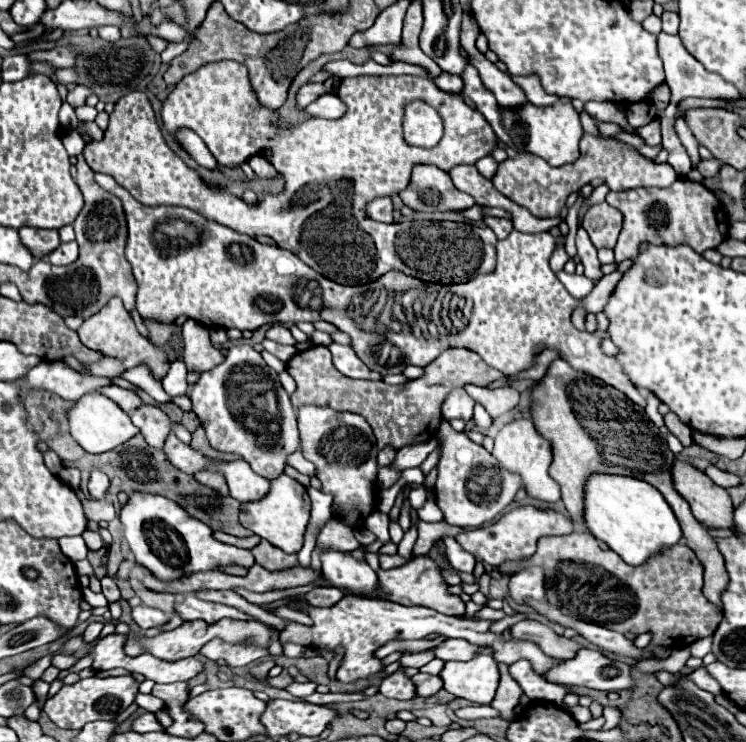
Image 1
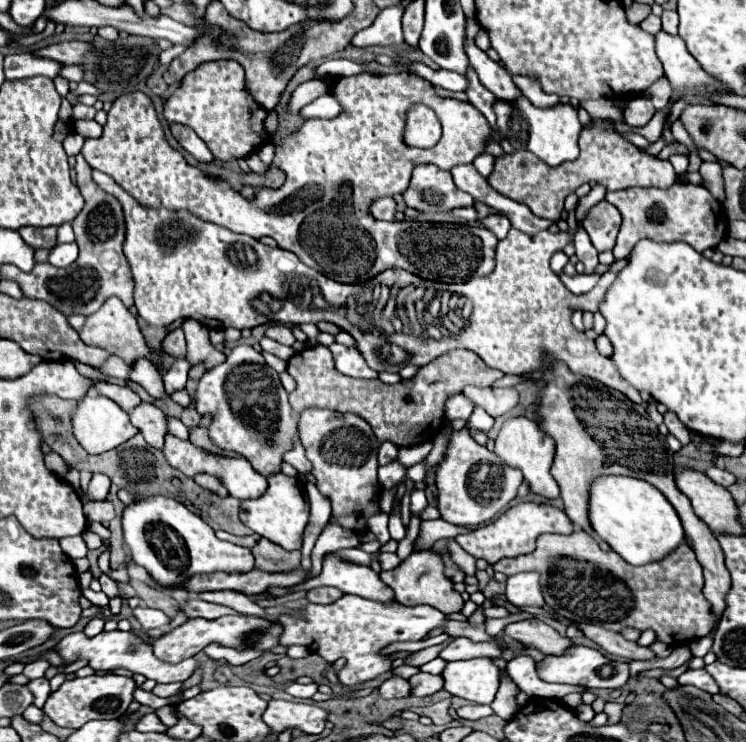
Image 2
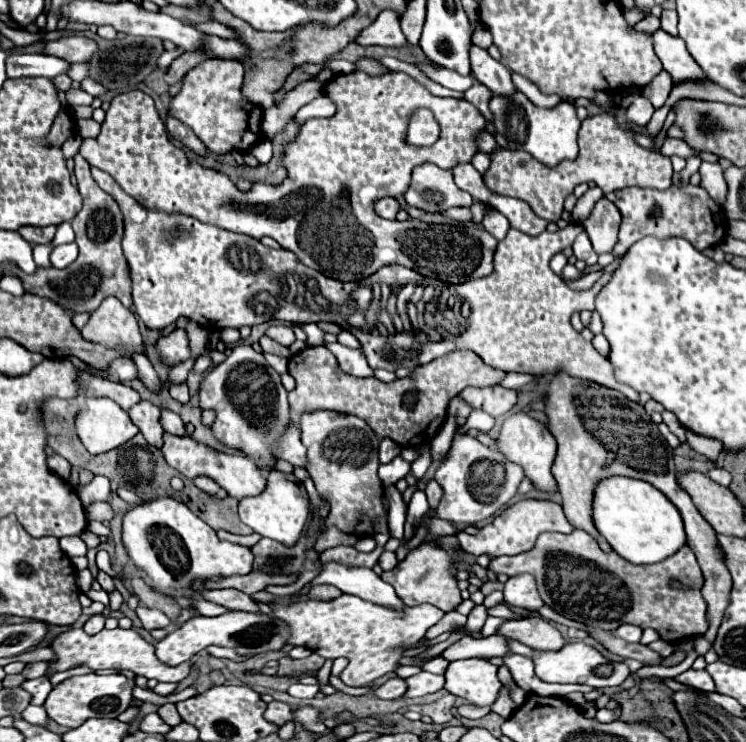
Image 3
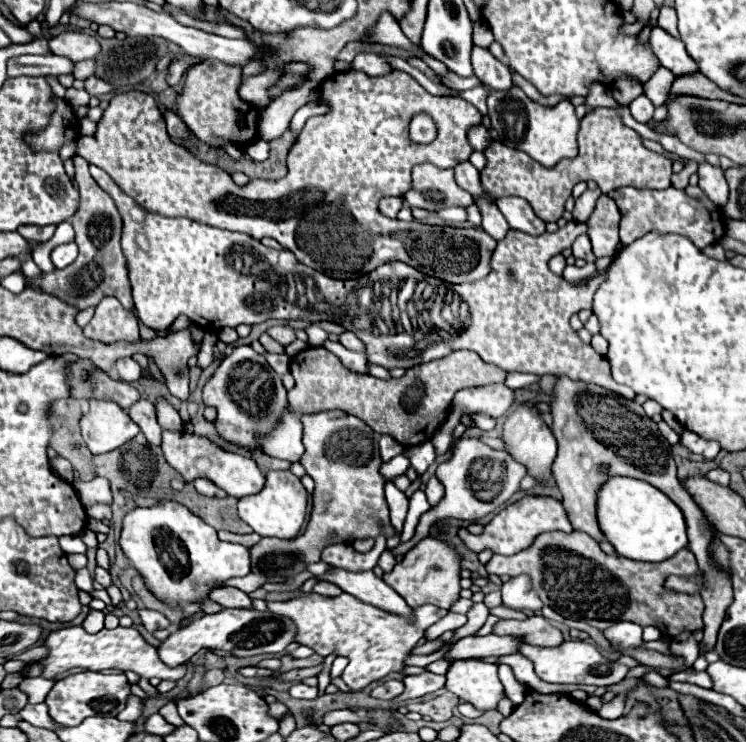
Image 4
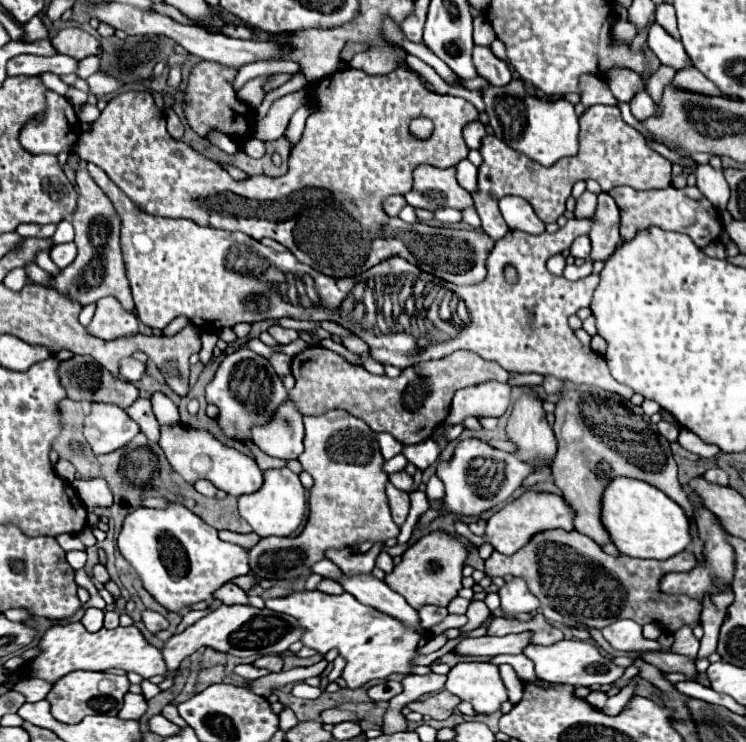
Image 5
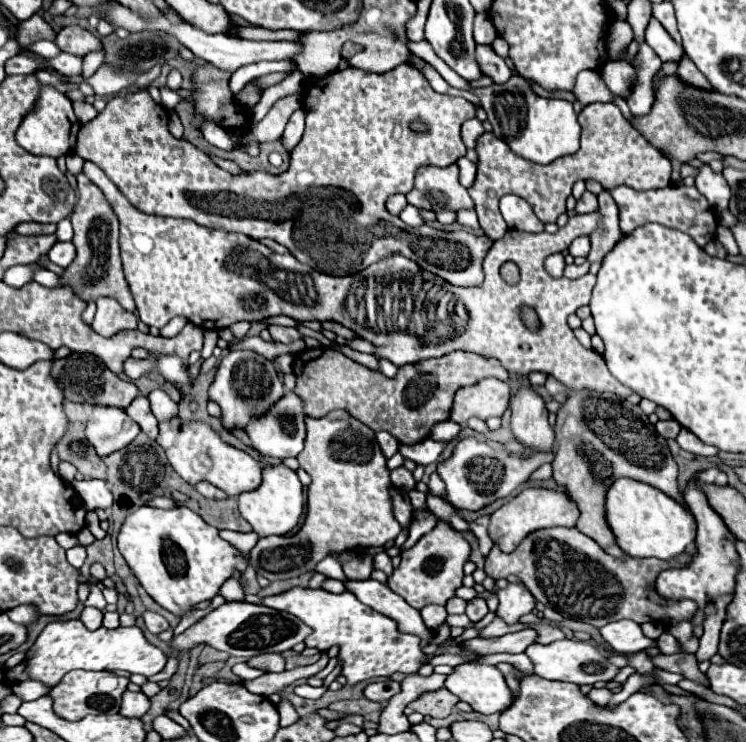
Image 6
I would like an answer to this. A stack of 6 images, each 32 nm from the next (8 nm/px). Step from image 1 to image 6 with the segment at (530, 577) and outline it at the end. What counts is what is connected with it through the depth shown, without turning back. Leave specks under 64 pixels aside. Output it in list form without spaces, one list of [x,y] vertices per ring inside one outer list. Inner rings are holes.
[[[510,584],[504,590],[498,590],[496,596],[500,598],[496,616],[500,616],[506,624],[516,624],[520,616],[534,610],[534,596],[526,590],[524,584]]]

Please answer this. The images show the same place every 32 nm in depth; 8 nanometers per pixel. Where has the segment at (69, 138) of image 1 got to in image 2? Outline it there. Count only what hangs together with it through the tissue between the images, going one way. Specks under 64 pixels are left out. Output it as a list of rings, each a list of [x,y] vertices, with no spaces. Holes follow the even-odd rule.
[[[72,132],[72,134],[64,140],[64,150],[66,150],[66,154],[68,154],[68,156],[76,156],[76,154],[80,152],[82,144],[84,144],[84,138],[82,138],[80,134]]]

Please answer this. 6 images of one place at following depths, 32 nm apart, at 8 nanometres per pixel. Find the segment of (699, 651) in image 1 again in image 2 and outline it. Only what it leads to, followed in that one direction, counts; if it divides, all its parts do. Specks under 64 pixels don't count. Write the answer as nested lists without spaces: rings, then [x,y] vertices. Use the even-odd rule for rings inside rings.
[[[706,636],[693,640],[689,644],[690,651],[695,657],[704,657],[710,650],[713,644],[713,640]]]

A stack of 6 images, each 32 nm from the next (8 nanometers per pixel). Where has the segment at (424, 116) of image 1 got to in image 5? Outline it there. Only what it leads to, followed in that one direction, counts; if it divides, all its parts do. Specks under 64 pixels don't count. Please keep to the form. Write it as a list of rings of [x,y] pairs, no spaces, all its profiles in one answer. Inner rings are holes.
[[[416,118],[416,120],[412,120],[412,124],[410,124],[410,132],[412,132],[414,136],[418,136],[418,138],[428,138],[428,136],[430,136],[430,126],[432,126],[430,120],[426,120],[426,118]]]

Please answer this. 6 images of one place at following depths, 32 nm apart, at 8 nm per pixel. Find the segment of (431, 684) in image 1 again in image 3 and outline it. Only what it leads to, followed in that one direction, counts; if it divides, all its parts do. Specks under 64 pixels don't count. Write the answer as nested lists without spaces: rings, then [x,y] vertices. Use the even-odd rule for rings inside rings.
[[[420,672],[416,676],[406,678],[408,684],[408,692],[404,694],[404,698],[416,698],[416,696],[426,696],[430,692],[436,692],[440,688],[444,688],[444,676],[436,676],[430,672]]]

